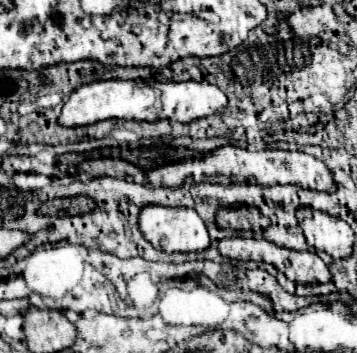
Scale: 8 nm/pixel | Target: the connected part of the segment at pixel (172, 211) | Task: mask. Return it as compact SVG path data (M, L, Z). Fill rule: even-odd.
M144 206L140 212L140 230L146 240L162 252L202 252L210 246L208 230L202 218L192 208L168 208L168 206Z

